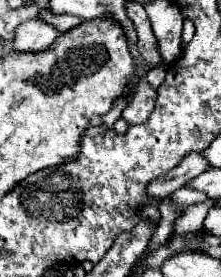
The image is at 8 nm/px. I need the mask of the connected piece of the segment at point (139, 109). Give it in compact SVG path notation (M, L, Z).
M139 79L137 87L135 87L135 95L127 103L127 107L125 107L125 111L123 111L121 117L129 125L145 123L149 119L153 107L155 107L155 99L157 99L157 93L151 89L151 85L145 79Z

